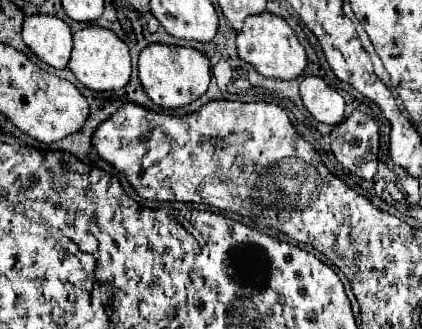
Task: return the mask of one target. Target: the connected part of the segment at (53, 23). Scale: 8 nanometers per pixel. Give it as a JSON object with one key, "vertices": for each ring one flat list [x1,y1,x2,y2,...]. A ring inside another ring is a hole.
{"vertices":[[27,16,23,22,23,40,39,60,53,68,67,68,73,34,57,16]]}

